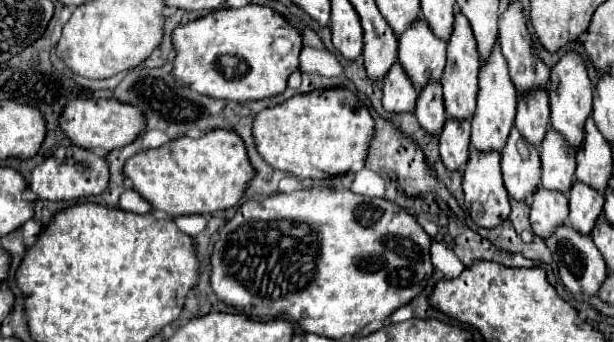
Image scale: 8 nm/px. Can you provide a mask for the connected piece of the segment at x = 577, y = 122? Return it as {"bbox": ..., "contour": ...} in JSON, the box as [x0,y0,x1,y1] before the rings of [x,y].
{"bbox":[548,53,592,151],"contour":[[[568,53],[552,67],[552,83],[548,89],[550,97],[550,111],[552,111],[552,129],[556,129],[574,151],[580,149],[584,141],[584,125],[586,119],[592,115],[592,83],[586,73],[586,65],[580,55]]]}

